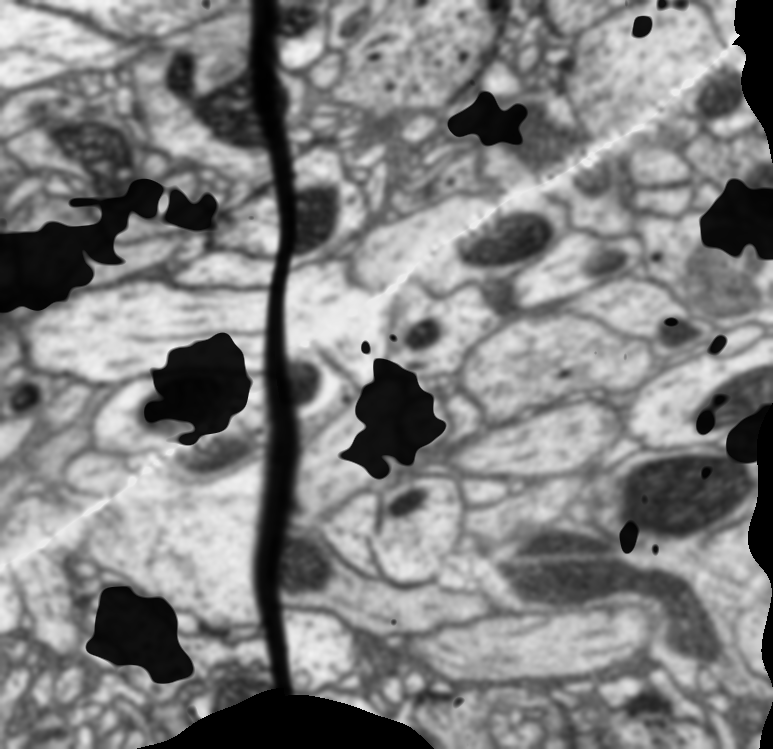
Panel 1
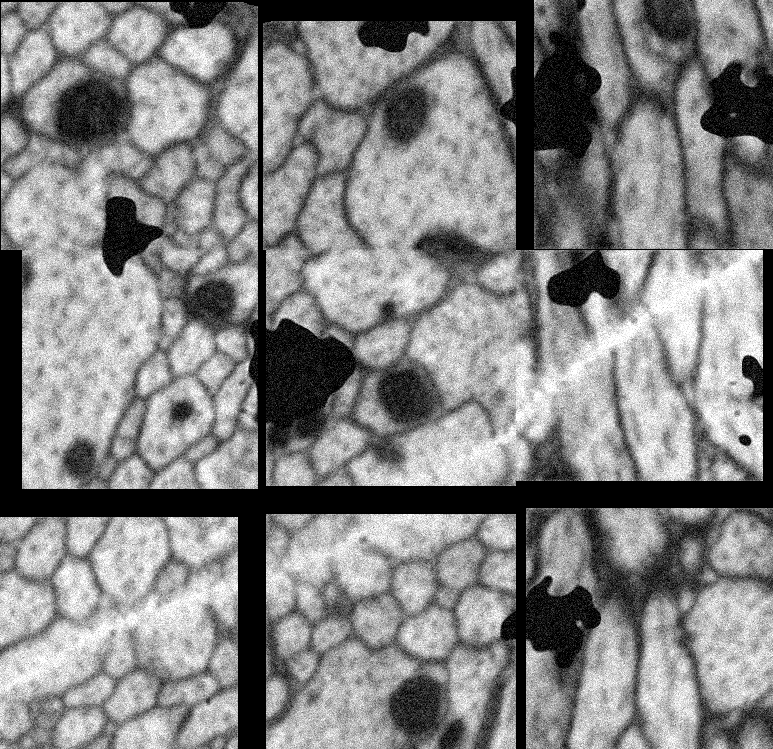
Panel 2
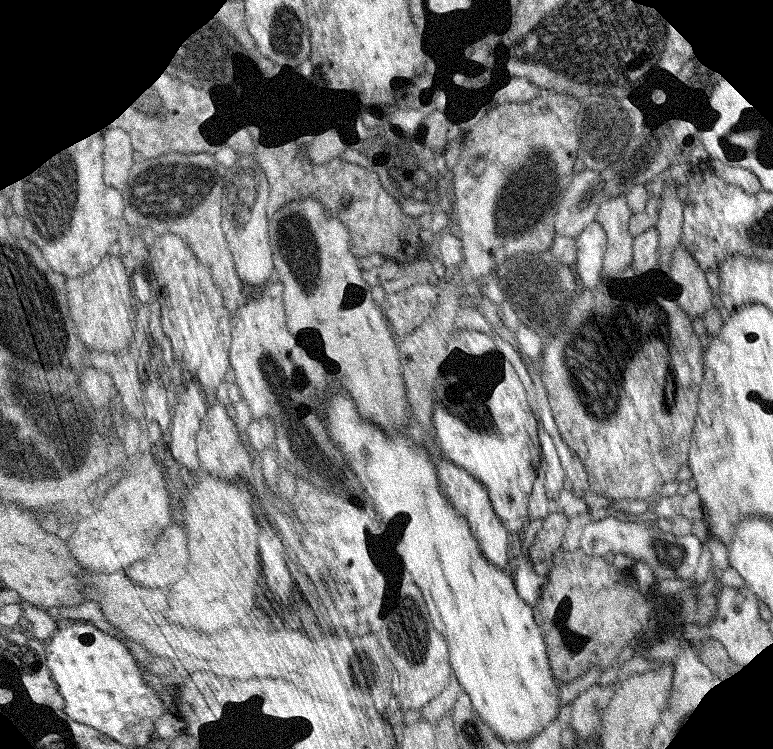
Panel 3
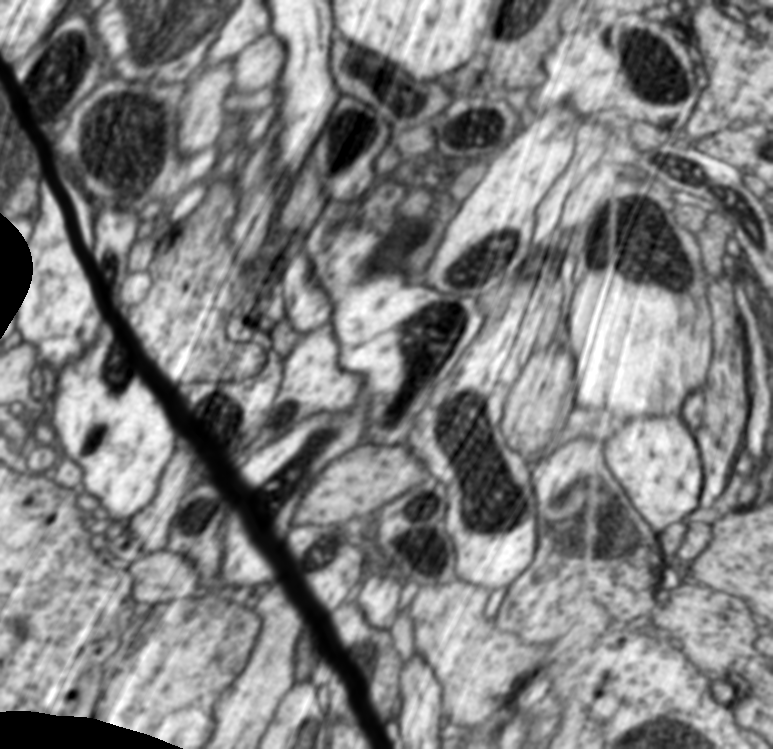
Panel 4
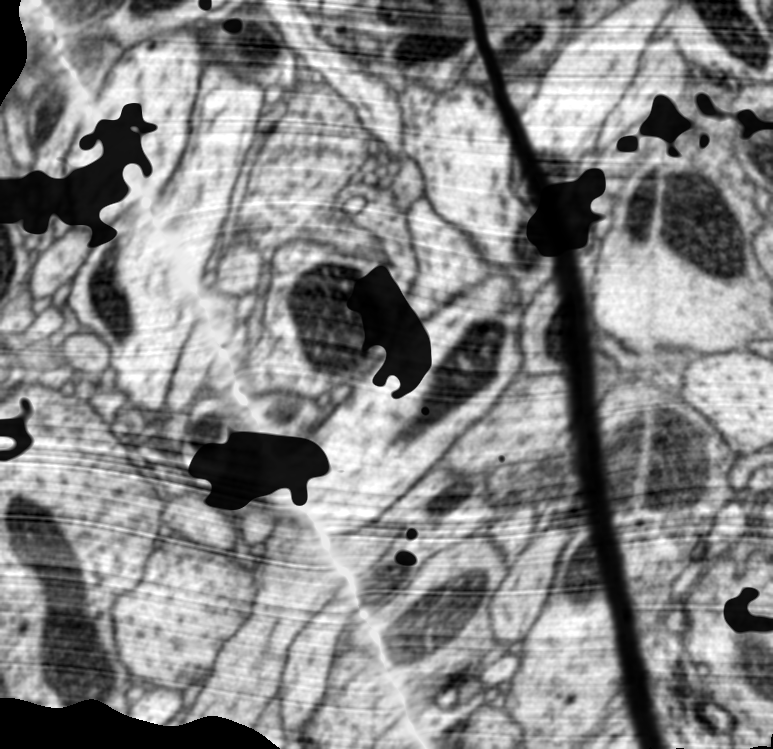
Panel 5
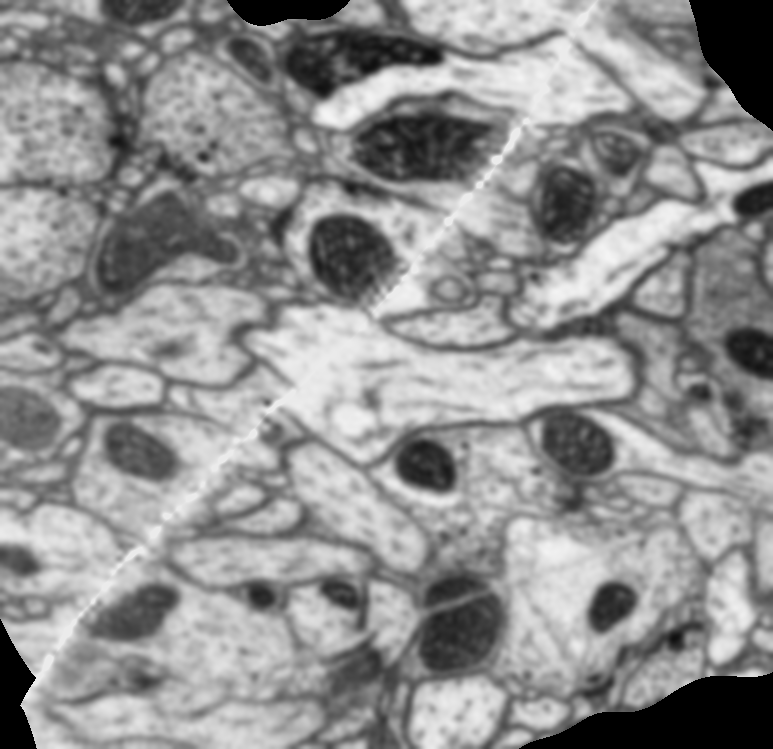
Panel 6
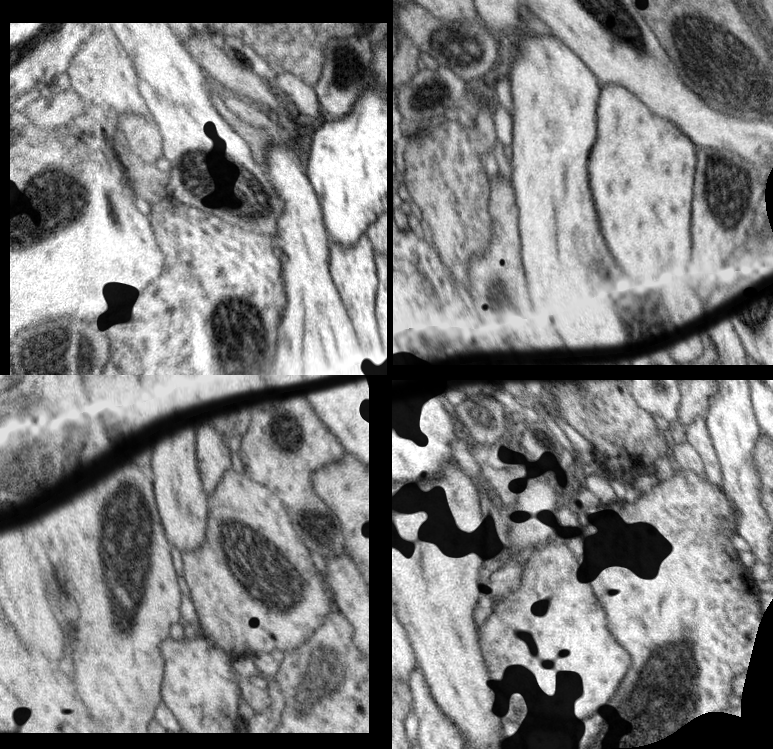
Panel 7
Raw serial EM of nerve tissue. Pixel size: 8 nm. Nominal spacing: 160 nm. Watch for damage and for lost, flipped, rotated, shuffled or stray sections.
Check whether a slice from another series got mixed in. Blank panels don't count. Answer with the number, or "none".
2

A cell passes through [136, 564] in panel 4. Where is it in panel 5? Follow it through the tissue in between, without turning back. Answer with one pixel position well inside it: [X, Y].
[195, 520]

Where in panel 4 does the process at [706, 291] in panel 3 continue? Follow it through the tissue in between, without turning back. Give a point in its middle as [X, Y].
[7, 383]

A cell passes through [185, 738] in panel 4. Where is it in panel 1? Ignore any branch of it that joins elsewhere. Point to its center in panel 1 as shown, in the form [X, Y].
[635, 65]

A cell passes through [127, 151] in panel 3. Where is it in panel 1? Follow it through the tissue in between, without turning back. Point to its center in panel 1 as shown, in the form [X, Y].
[737, 337]

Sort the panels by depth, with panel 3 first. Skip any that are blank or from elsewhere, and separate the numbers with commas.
3, 1, 6, 7, 5, 4

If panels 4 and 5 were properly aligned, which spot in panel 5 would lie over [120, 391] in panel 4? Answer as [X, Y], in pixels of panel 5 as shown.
[147, 300]

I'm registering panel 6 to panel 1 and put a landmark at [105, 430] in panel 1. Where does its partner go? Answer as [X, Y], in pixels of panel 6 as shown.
[645, 447]

